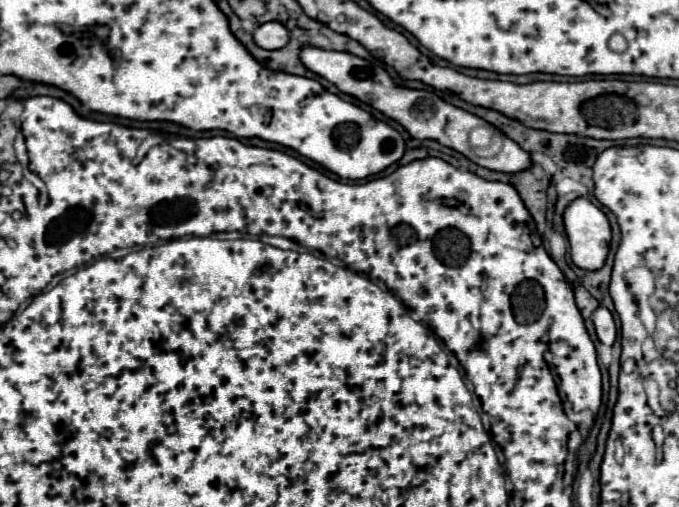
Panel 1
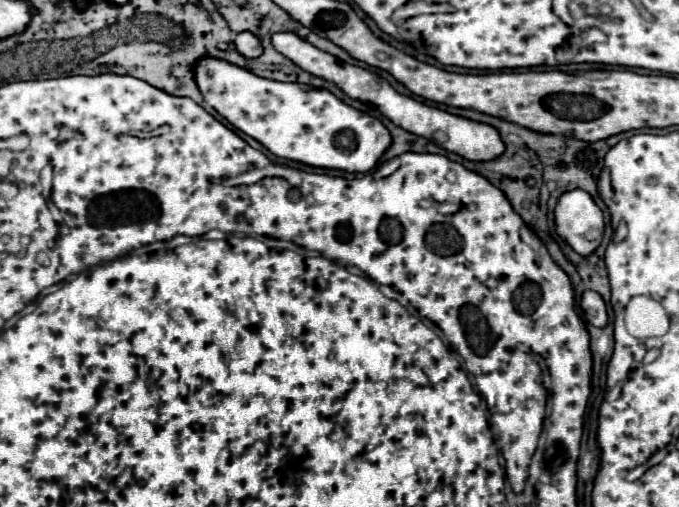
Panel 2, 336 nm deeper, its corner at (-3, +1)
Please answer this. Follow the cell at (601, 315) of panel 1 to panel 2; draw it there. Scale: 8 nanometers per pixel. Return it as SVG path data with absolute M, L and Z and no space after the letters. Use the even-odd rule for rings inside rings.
M586 290L584 292L584 296L582 296L582 310L584 310L586 320L592 326L604 328L608 324L606 304L604 304L604 300L602 300L602 296L598 292L594 292L594 290Z

